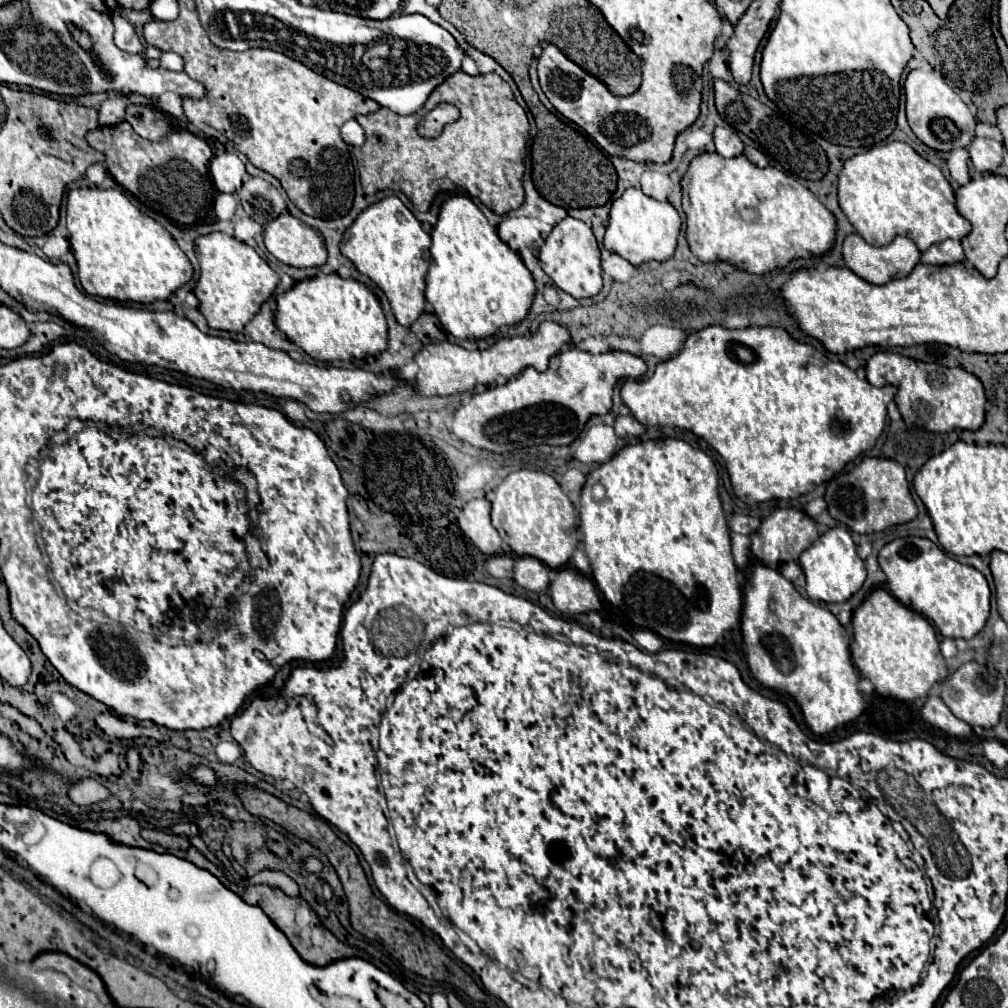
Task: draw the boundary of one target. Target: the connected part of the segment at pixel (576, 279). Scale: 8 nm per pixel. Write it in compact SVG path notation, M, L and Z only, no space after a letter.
M566 217L564 221L560 221L552 233L548 235L548 239L544 241L544 245L540 247L540 265L544 269L544 273L568 295L582 299L582 297L594 297L600 293L604 281L602 281L602 267L600 267L600 249L598 249L598 241L592 233L592 227L586 225L580 219L574 217Z

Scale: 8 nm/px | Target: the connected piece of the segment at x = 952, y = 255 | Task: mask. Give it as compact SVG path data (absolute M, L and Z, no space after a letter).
M946 239L938 245L932 245L928 251L922 253L920 257L920 263L928 263L928 265L950 265L950 263L962 263L966 257L964 257L964 251L962 251L962 245L960 241L956 239Z

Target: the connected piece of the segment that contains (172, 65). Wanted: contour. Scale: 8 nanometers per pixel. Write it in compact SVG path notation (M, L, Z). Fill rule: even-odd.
M162 53L160 67L166 69L166 71L182 71L184 69L184 61L176 53Z

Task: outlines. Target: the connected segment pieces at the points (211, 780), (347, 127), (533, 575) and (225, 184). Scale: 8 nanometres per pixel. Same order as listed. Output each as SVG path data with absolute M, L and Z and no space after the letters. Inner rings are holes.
M198 765L198 767L194 769L192 777L194 777L196 783L204 783L204 785L216 785L216 783L218 783L218 779L214 777L214 771L208 769L208 767L204 767L204 765Z
M350 119L342 125L342 137L348 145L362 145L364 143L364 131L354 119Z
M518 557L514 565L514 581L536 593L546 593L550 587L550 569L534 557Z
M218 153L210 161L210 173L220 193L236 193L243 184L246 169L234 153Z

